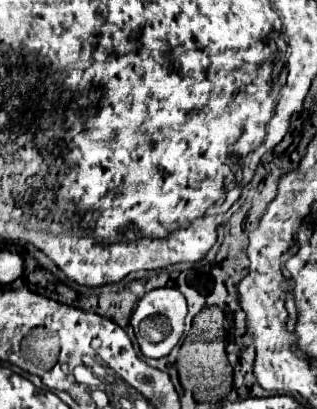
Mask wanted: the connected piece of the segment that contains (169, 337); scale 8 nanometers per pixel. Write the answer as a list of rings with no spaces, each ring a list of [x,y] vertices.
[[[157,288],[157,290],[147,292],[139,300],[139,304],[137,304],[137,308],[133,310],[133,316],[131,316],[131,326],[135,330],[135,338],[137,338],[137,344],[139,344],[141,352],[147,358],[167,356],[183,336],[185,314],[187,314],[187,304],[185,304],[185,296],[179,290]]]

